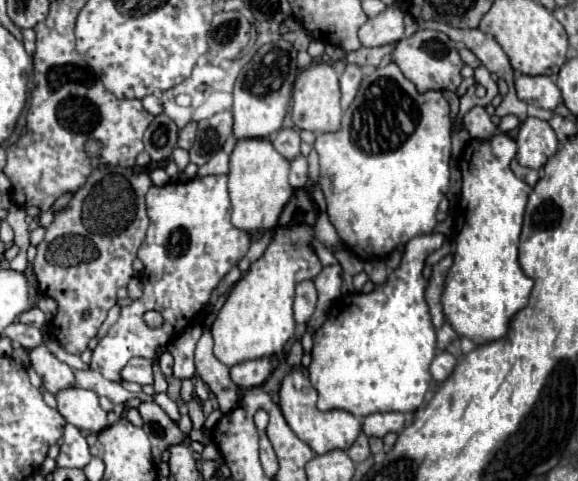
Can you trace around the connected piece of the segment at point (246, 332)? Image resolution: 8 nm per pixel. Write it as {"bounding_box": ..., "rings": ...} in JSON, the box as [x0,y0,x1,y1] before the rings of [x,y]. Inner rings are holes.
{"bounding_box":[214,178,322,366],"rings":[[[308,178],[302,188],[294,190],[292,200],[286,204],[280,220],[274,228],[274,236],[264,250],[264,254],[250,264],[246,276],[242,276],[230,290],[224,306],[220,308],[214,324],[214,356],[226,364],[234,366],[246,360],[274,356],[282,352],[284,344],[294,336],[294,288],[302,280],[312,280],[322,270],[322,264],[312,248],[314,224],[316,224],[316,204],[308,192],[312,180]]]}

